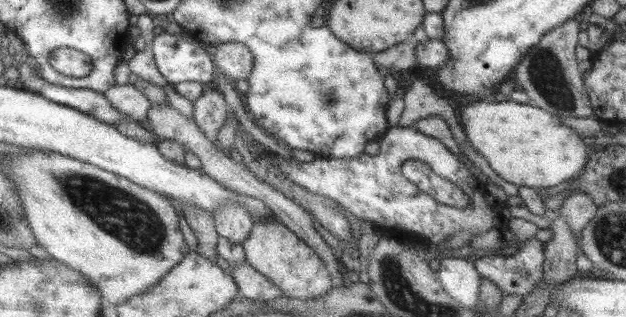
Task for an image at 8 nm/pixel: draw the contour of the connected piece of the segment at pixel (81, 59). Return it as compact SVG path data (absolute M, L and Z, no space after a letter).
M75 48L56 49L51 56L52 64L65 75L78 78L91 77L95 69L93 57Z

